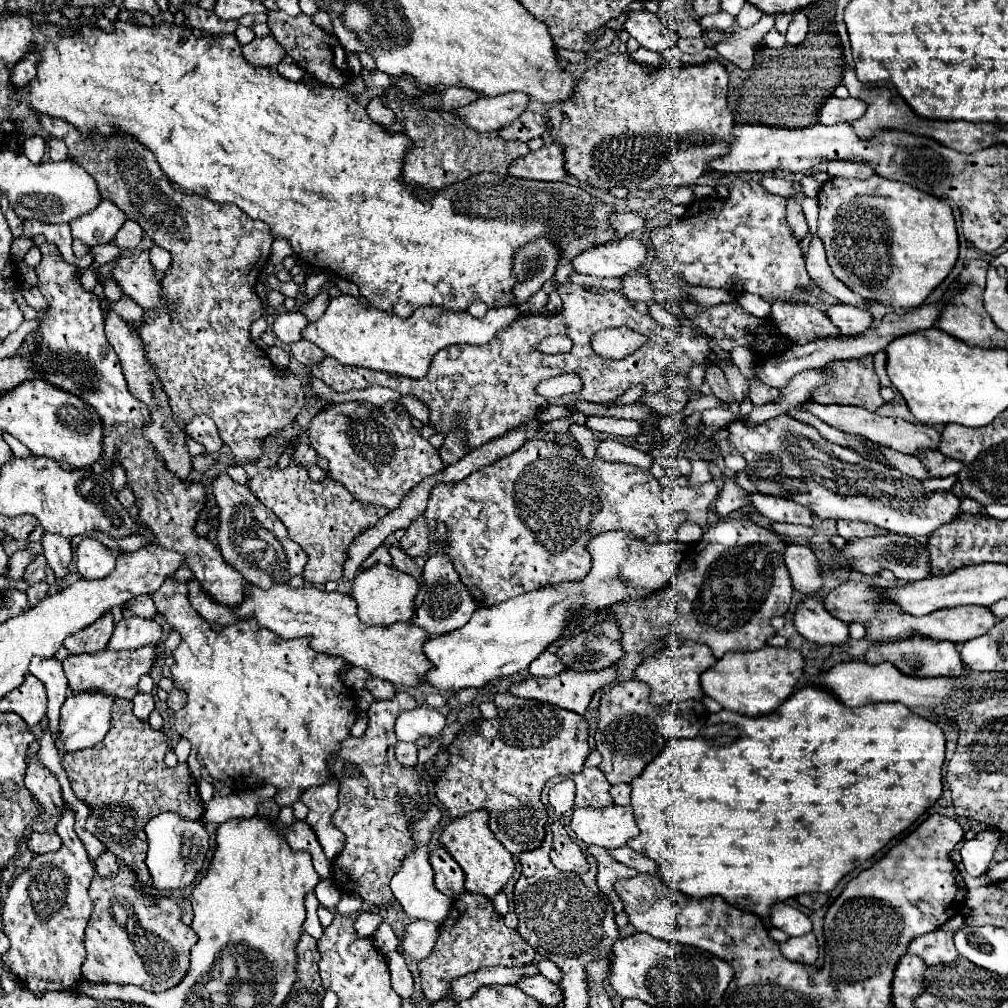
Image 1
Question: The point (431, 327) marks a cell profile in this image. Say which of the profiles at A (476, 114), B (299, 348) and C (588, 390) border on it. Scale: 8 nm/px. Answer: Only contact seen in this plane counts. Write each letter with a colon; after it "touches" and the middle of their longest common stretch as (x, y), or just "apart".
A: apart
B: touches (314, 344)
C: touches (431, 359)

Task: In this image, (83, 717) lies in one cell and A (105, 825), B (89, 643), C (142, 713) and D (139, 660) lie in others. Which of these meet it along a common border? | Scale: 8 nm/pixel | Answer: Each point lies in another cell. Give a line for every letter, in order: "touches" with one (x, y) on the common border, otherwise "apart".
A: touches (103, 737)
B: apart
C: apart
D: touches (96, 691)

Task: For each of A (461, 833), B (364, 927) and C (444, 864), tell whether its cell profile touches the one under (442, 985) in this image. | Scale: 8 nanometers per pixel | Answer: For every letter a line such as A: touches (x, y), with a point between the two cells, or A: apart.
A: touches (478, 892)
B: apart
C: touches (459, 893)

